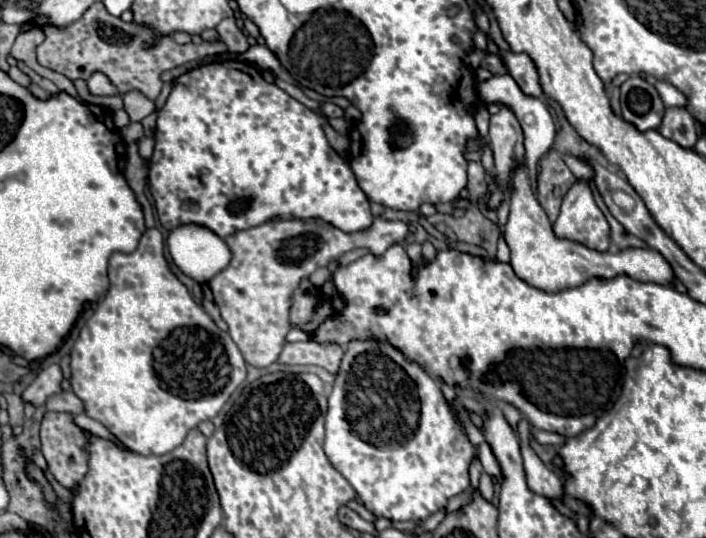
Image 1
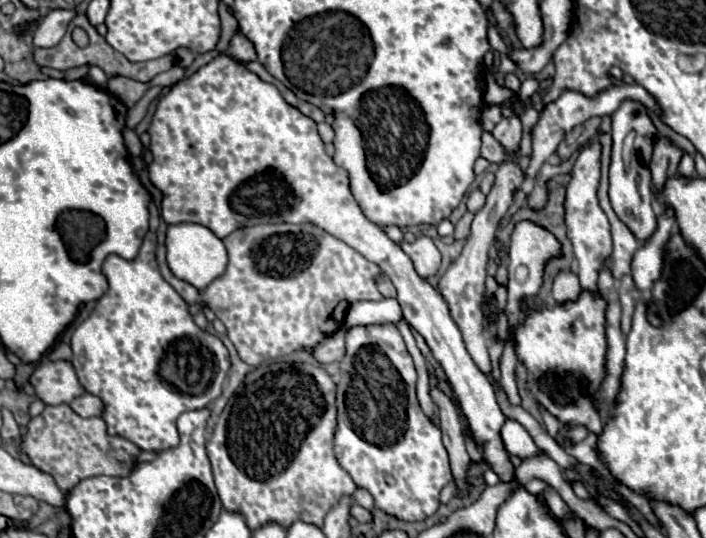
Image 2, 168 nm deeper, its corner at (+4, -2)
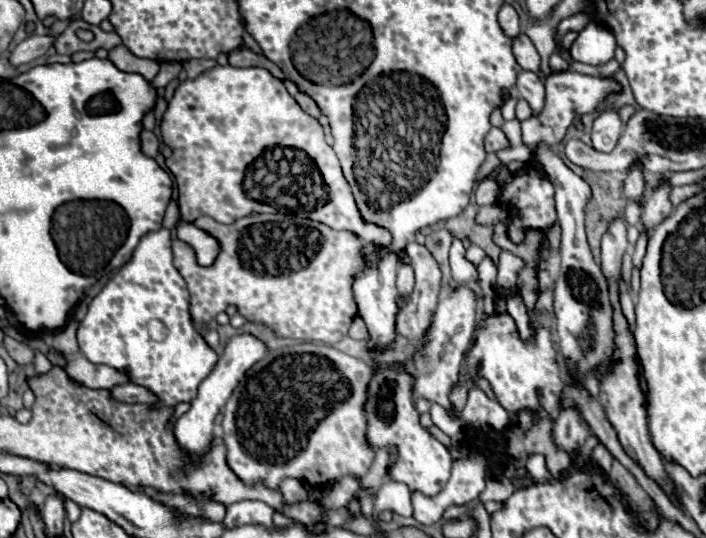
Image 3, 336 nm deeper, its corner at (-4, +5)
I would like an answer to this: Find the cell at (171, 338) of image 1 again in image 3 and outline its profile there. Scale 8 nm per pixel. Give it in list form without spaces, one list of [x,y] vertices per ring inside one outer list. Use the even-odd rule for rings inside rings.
[[[160,228],[156,232],[148,232],[140,244],[136,246],[132,258],[108,280],[108,284],[102,288],[102,292],[92,300],[88,306],[88,312],[78,328],[78,346],[80,352],[92,362],[92,364],[106,364],[122,374],[128,376],[128,382],[138,384],[152,392],[158,402],[154,402],[150,408],[174,408],[180,402],[192,402],[196,396],[198,386],[210,372],[214,370],[214,364],[218,362],[218,354],[214,348],[204,340],[204,336],[196,330],[196,324],[190,316],[190,294],[186,288],[184,278],[178,274],[178,270],[172,266],[172,250],[170,250],[170,230]],[[160,320],[168,334],[164,340],[156,342],[148,334],[148,322]]]

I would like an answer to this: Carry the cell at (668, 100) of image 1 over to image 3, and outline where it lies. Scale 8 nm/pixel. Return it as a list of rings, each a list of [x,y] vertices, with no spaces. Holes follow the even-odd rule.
[[[552,72],[546,78],[546,102],[542,112],[538,116],[530,116],[528,120],[522,122],[522,140],[524,144],[550,144],[558,148],[558,144],[564,140],[568,128],[574,124],[584,114],[590,114],[596,110],[600,102],[604,102],[604,96],[610,92],[620,92],[622,86],[614,78],[596,78],[596,76],[586,76],[578,72]]]

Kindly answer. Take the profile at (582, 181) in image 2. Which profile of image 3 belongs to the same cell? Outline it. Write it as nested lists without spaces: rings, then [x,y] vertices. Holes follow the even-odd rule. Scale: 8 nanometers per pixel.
[[[602,110],[594,120],[592,148],[598,152],[612,152],[622,134],[622,122],[614,110]]]

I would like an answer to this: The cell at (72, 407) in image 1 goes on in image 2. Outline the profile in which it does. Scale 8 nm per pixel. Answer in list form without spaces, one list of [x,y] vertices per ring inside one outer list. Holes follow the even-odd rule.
[[[86,393],[86,395],[78,397],[78,399],[74,399],[74,401],[70,403],[70,407],[72,407],[78,415],[82,415],[82,417],[94,417],[94,415],[102,415],[102,411],[104,411],[104,401],[102,401],[100,397],[96,397],[96,395]]]

